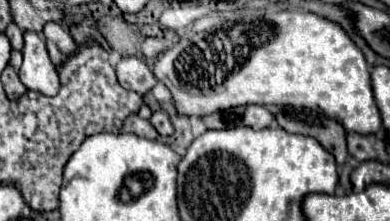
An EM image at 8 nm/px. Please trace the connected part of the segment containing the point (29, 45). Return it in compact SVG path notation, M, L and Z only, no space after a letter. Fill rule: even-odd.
M25 31L25 47L23 47L23 65L19 69L21 83L27 89L39 91L43 95L57 95L59 91L59 77L55 65L49 59L45 41L41 35L33 31Z

